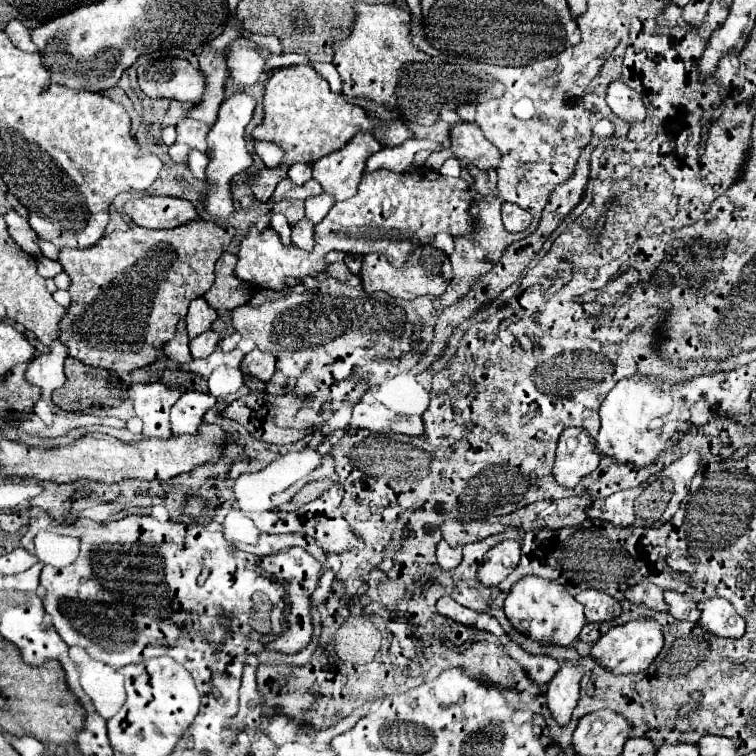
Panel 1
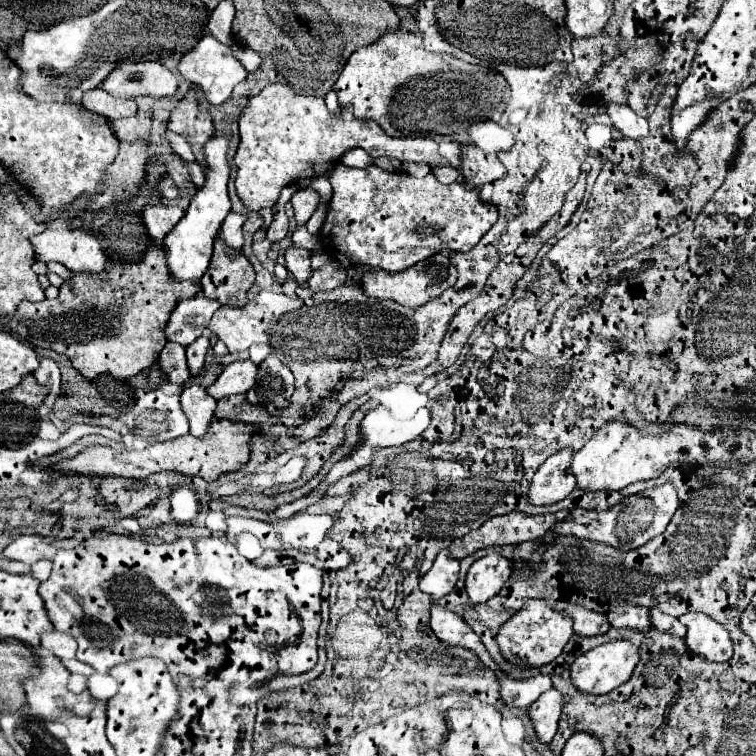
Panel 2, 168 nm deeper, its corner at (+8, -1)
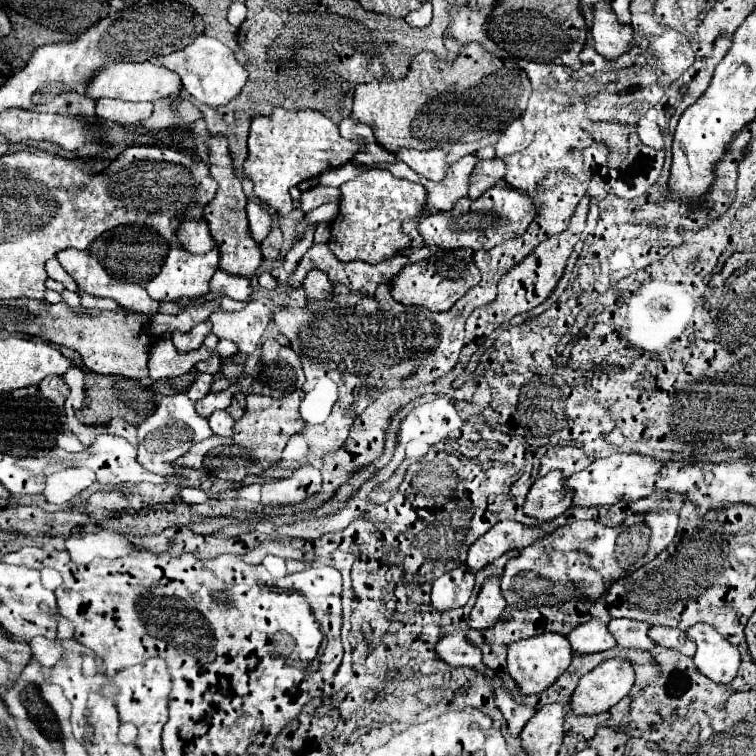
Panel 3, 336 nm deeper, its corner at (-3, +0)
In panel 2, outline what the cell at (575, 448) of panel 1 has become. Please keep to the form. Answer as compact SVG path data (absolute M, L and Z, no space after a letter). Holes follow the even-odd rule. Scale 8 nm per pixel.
M570 447L560 449L558 453L550 455L536 471L528 499L534 505L546 505L546 503L558 503L564 497L568 497L576 487L576 477L568 473L568 465L572 461L574 451Z

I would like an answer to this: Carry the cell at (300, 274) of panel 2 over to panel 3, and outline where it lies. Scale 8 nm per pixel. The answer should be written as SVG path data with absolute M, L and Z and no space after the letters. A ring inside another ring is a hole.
M309 272L303 282L303 290L307 294L307 302L333 298L333 284L329 282L325 272Z

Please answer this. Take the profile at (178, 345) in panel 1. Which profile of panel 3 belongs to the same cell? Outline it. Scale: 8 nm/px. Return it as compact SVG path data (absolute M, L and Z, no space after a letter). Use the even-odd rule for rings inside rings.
M197 374L197 380L193 382L193 386L187 390L187 396L197 402L201 398L205 398L211 392L211 384L213 384L213 376L209 374Z

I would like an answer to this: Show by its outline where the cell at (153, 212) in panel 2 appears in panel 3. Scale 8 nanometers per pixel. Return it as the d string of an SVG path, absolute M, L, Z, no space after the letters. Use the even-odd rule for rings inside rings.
M189 220L189 222L179 224L177 238L181 240L183 248L193 252L193 254L207 254L209 250L215 248L215 240L209 234L205 220L199 220L199 222Z

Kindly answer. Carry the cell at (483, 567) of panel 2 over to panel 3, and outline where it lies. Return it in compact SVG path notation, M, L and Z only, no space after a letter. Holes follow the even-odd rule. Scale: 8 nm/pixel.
M497 578L487 580L487 584L481 588L481 592L477 596L477 602L471 610L469 628L475 628L475 630L491 628L501 618L505 606L507 606L507 602L501 596L499 580Z

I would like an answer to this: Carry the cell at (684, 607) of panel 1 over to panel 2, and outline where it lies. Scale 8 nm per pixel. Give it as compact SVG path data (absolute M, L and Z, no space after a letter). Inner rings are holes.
M652 609L652 611L650 611L650 617L652 617L652 625L654 625L656 629L670 631L670 633L674 633L674 635L684 637L684 625L680 625L680 619L678 619L678 617L666 615L666 613L662 613L660 609Z

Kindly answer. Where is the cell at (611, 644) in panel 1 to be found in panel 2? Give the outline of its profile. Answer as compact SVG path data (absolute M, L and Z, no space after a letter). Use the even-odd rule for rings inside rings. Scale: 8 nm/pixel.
M628 639L608 641L604 645L598 645L586 653L582 653L570 667L570 679L580 691L588 691L588 693L596 693L596 695L608 693L632 677L632 671L638 665L638 661L640 661L640 653L632 641L628 641Z

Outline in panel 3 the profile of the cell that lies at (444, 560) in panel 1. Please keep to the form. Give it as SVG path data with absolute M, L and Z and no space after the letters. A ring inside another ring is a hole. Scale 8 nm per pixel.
M465 564L455 566L453 570L445 572L441 578L433 582L431 588L431 606L435 610L453 610L465 606L465 598L473 592L475 578L465 568Z

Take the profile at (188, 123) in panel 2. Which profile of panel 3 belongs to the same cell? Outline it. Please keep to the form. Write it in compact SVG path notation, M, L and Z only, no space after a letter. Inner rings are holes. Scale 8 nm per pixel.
M211 136L209 140L209 166L211 166L211 176L217 180L217 196L211 204L205 206L205 220L209 224L209 230L213 234L213 238L219 244L219 258L221 264L219 268L229 272L229 274L237 274L237 276L247 276L253 278L257 274L257 268L263 260L263 254L259 250L259 244L253 240L251 232L249 232L249 224L247 224L247 214L245 214L245 204L247 198L243 194L241 182L237 180L235 172L233 172L233 162L229 156L229 148L227 148L227 138L223 136Z

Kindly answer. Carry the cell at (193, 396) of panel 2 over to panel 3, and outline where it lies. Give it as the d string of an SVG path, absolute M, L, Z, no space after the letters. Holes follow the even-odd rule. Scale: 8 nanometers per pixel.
M227 410L213 412L211 418L209 418L209 426L211 426L213 434L219 434L219 436L231 436L233 424L235 424L235 420L231 418L231 414Z

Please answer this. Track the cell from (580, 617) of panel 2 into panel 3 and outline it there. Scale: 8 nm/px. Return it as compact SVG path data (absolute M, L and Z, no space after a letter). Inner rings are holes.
M591 620L587 624L573 628L573 632L569 634L569 644L571 644L573 654L587 656L587 654L611 650L615 646L615 640L609 634L607 624L599 624L599 620L595 622Z

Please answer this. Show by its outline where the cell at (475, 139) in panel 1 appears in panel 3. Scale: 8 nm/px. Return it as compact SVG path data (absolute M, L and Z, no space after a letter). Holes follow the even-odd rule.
M499 158L493 160L479 160L469 176L469 198L479 198L485 190L493 188L505 176L505 164Z

